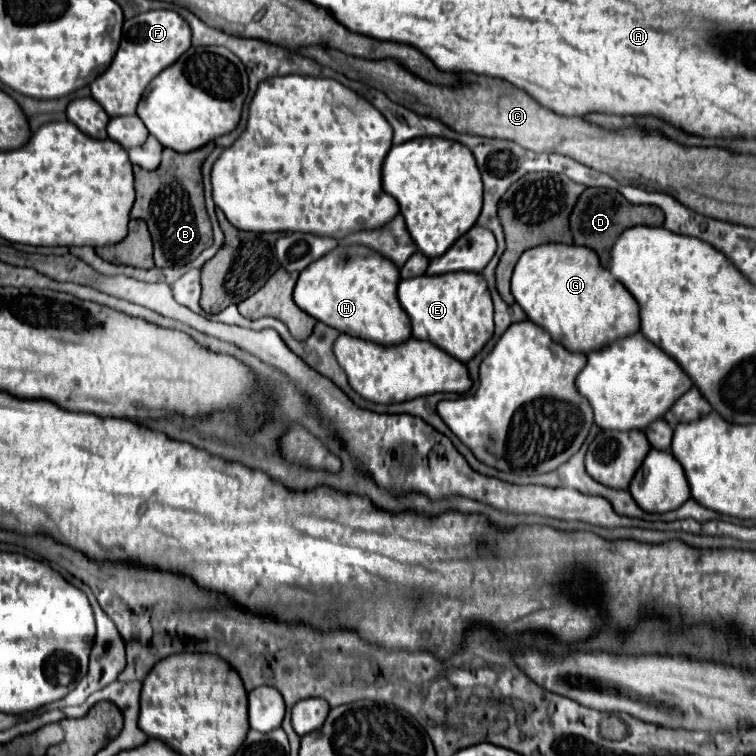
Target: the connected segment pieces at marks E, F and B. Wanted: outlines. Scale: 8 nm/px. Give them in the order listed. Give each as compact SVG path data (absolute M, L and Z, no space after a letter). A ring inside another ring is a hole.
M456 271L404 279L398 285L398 301L410 317L412 337L434 343L462 363L468 363L494 333L492 297L480 273Z
M158 9L134 15L124 21L122 41L112 65L98 79L92 81L92 97L104 107L110 117L134 115L136 105L146 89L146 85L166 67L170 67L186 49L190 47L190 27L176 11Z
M208 143L190 153L176 153L172 149L162 151L162 163L156 171L142 169L134 165L134 189L136 201L132 207L134 219L144 219L152 243L154 243L154 263L156 267L180 267L196 259L206 247L212 245L212 227L204 207L202 173L200 167L204 159L212 153L214 143Z

